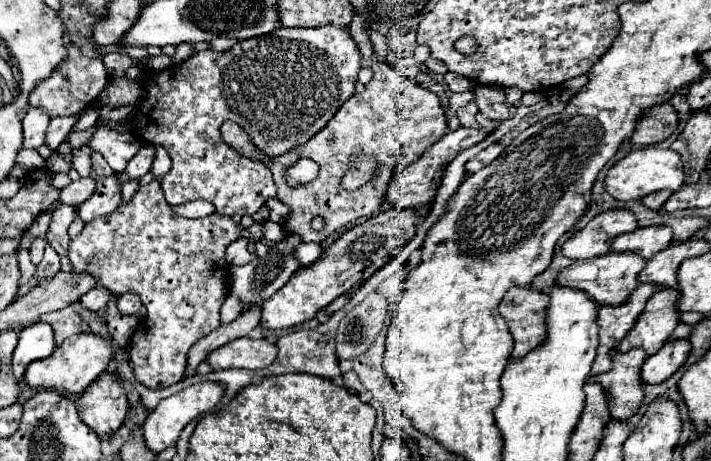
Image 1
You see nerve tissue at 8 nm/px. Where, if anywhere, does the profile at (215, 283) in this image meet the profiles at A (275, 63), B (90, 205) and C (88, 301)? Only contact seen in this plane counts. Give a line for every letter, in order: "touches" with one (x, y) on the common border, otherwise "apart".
A: touches (163, 194)
B: touches (104, 215)
C: touches (106, 288)

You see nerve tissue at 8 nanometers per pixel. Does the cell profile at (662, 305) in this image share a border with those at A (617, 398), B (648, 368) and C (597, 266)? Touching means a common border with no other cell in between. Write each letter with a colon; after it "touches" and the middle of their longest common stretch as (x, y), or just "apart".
A: touches (633, 348)
B: touches (659, 349)
C: apart

